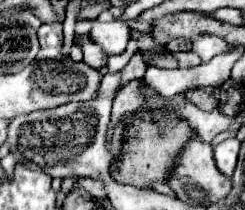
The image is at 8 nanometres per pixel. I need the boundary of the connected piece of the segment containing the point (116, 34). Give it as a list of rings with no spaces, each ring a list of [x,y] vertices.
[[[124,19],[114,21],[96,21],[90,31],[90,39],[106,49],[108,55],[120,55],[124,53],[128,45],[130,29]]]

